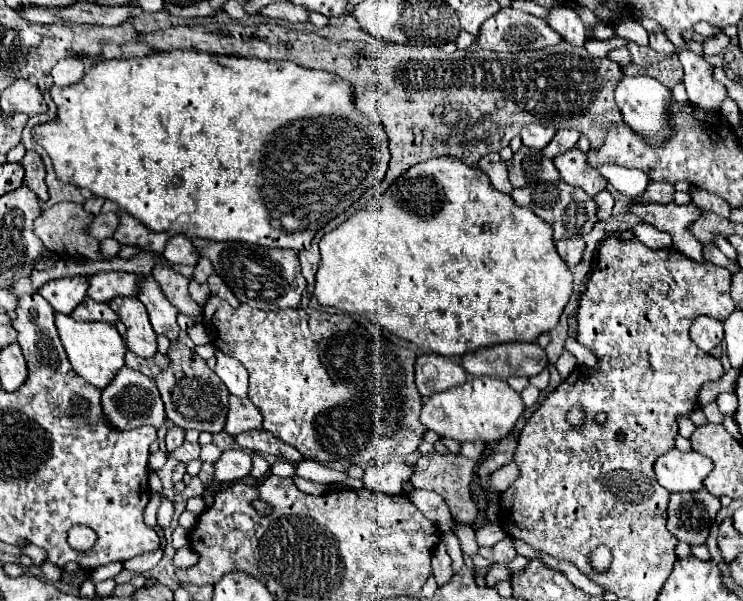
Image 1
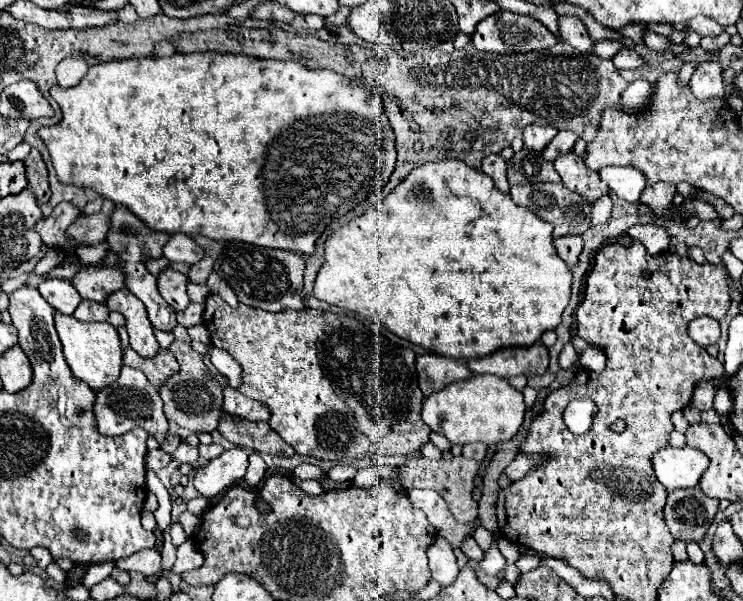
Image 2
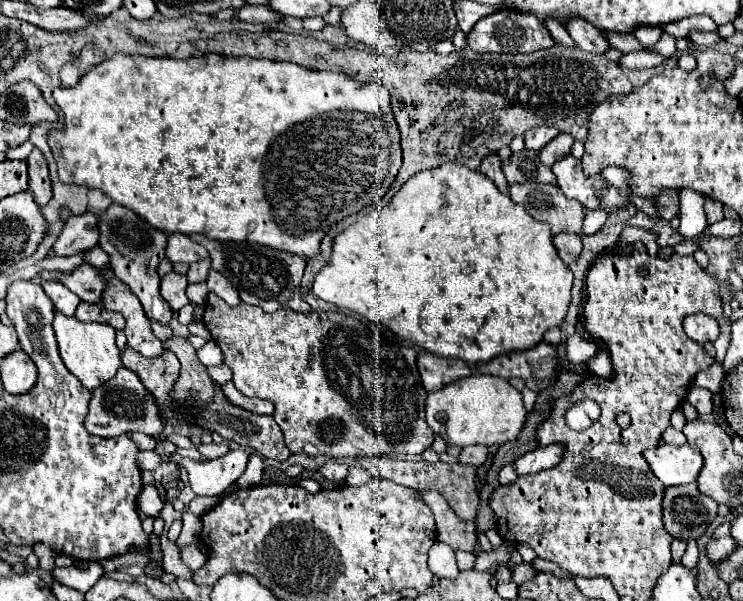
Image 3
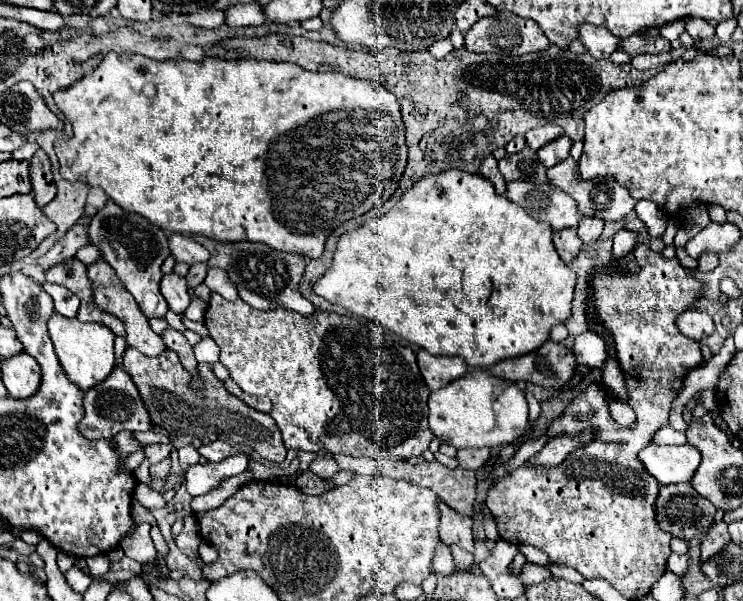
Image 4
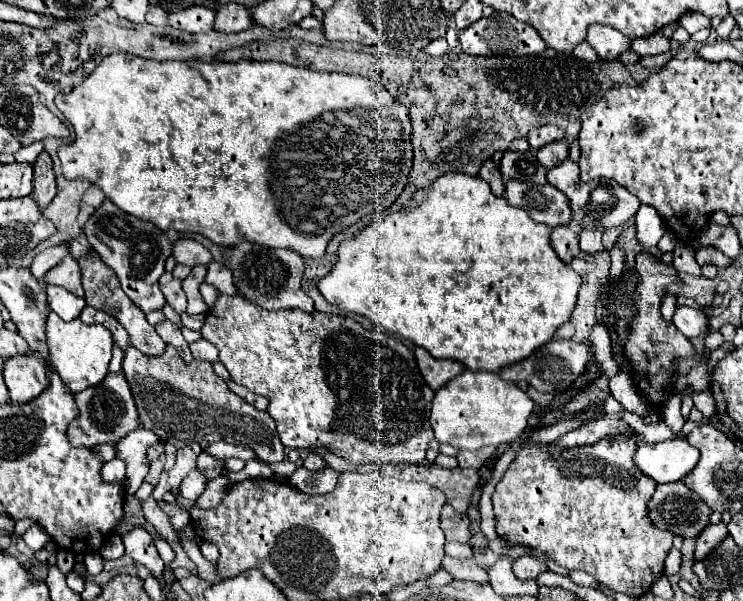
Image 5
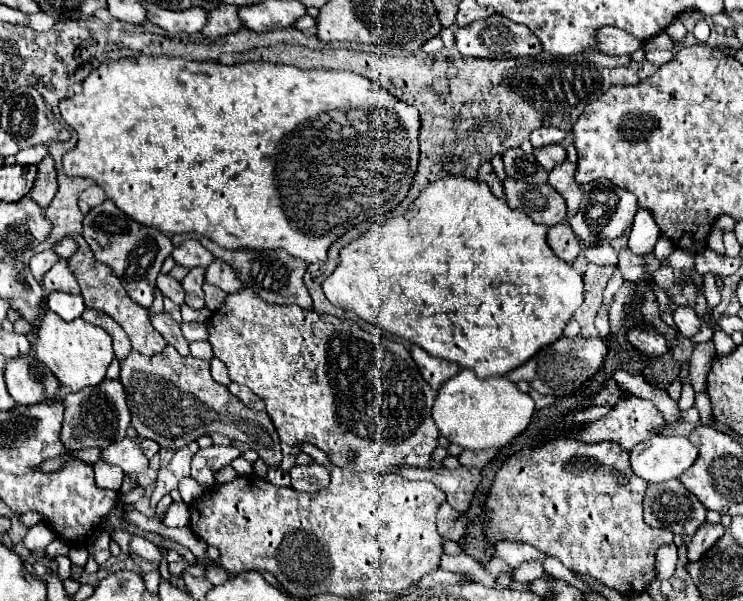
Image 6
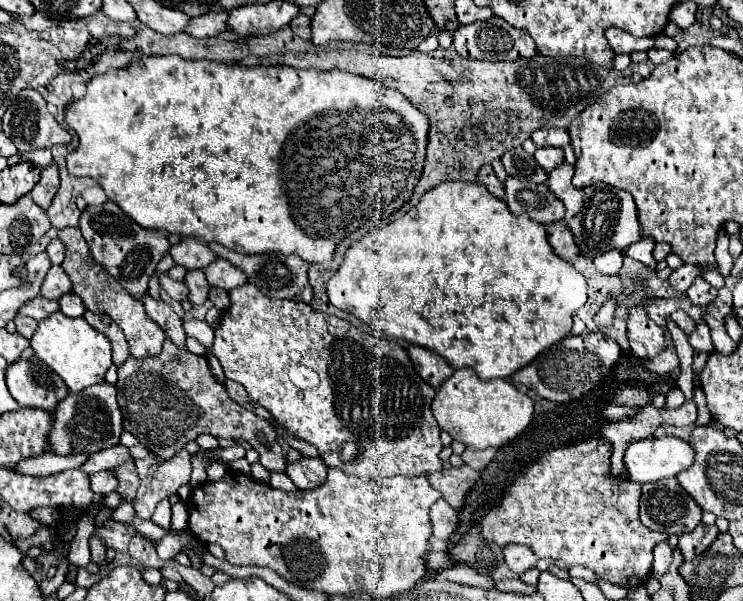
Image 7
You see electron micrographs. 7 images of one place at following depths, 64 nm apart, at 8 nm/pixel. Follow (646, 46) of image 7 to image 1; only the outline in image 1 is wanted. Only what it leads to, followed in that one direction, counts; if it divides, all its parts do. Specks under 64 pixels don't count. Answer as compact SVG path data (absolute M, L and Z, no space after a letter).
M554 4L548 10L548 24L566 40L570 42L572 46L582 46L584 44L584 38L586 38L586 30L584 30L584 24L580 20L580 16L564 6L564 4Z

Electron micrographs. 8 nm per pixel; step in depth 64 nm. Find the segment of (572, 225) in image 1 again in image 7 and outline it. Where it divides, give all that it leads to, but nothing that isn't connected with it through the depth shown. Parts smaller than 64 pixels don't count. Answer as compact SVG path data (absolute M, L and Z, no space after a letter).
M508 178L506 204L514 214L526 212L540 224L552 224L564 218L564 204L550 192L546 184L524 184L522 180Z

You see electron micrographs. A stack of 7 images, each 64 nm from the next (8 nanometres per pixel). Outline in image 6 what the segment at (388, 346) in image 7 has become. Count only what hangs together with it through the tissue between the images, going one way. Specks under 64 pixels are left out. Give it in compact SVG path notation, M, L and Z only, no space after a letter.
M252 290L228 294L224 304L210 316L206 330L214 356L228 366L232 382L248 386L266 402L266 412L284 444L310 442L322 448L340 468L374 472L392 472L396 464L428 468L430 454L438 446L438 428L430 416L436 390L420 376L404 344L366 332L352 320L302 310L294 304L264 304Z

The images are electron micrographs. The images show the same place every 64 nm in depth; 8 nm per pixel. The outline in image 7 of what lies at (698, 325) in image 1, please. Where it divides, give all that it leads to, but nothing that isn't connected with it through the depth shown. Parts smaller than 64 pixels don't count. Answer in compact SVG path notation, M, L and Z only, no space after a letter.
M684 310L674 312L670 318L672 318L680 328L682 328L682 332L684 332L684 334L692 334L692 332L696 330L696 320L692 320Z

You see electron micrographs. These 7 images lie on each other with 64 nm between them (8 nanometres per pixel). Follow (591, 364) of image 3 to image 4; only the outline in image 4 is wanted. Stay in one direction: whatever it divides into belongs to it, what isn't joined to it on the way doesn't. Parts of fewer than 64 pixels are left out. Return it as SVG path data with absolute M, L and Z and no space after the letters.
M606 358L606 362L600 366L600 372L602 372L602 382L606 384L606 388L618 396L618 398L626 398L626 386L624 386L624 376L618 368L618 362L616 358Z

